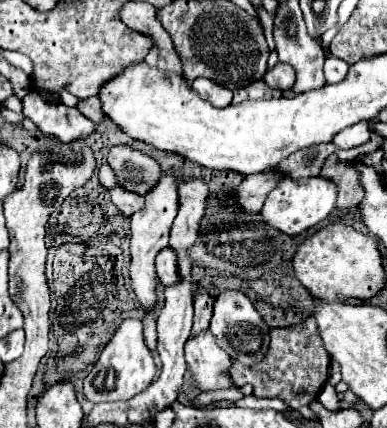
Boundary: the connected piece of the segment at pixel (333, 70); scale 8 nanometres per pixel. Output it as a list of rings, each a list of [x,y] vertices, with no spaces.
[[[329,55],[325,59],[325,79],[327,83],[339,83],[347,77],[347,71],[349,71],[349,65],[333,55]]]

